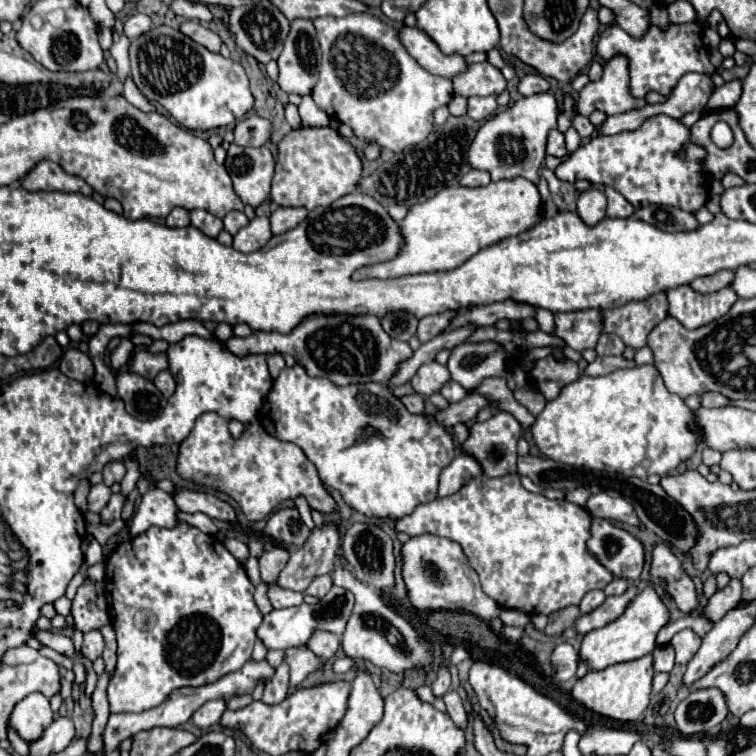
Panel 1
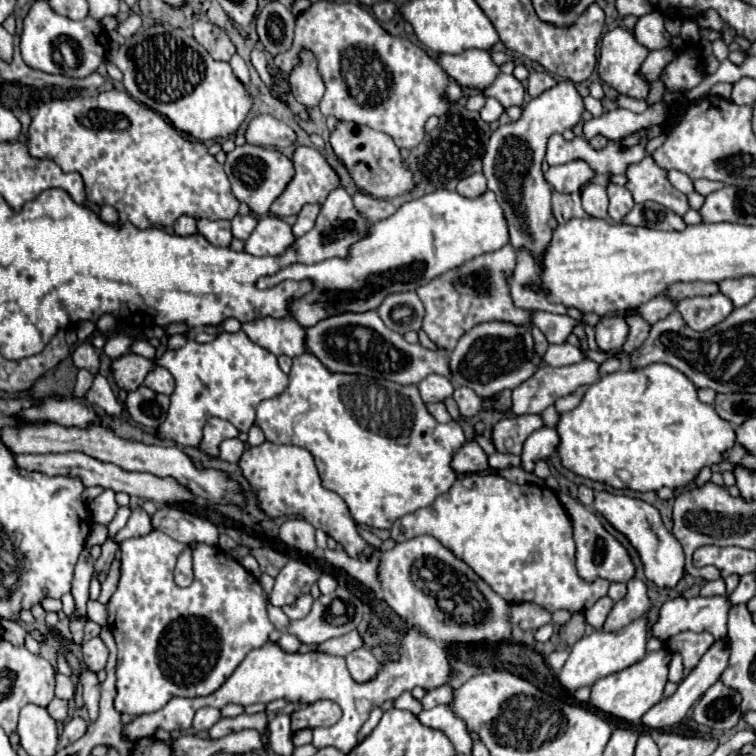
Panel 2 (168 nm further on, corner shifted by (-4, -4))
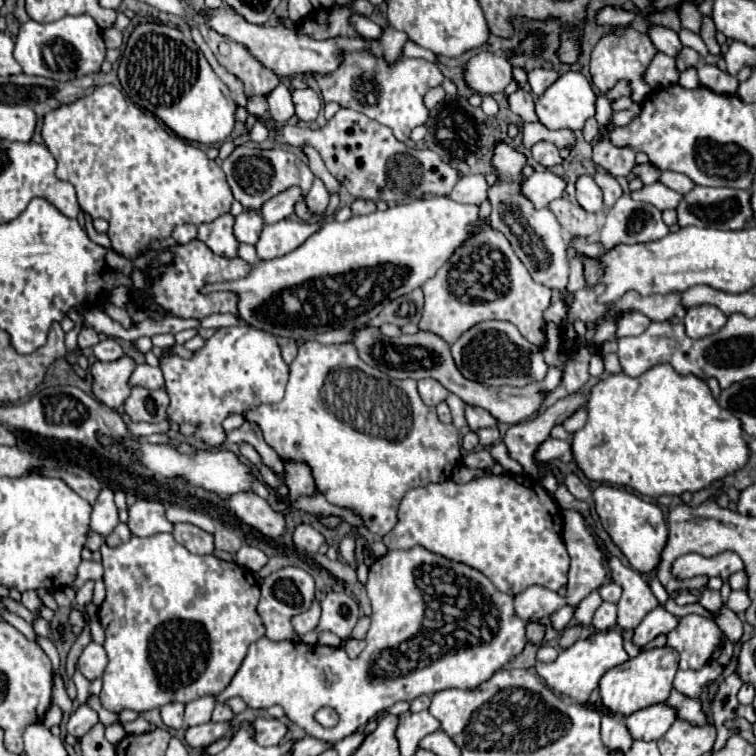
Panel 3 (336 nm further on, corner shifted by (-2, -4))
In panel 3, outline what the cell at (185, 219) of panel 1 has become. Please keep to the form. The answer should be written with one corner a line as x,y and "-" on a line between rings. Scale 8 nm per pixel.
182,224
182,226
174,228
172,238
174,238
178,244
188,244
190,240
196,238
196,226
194,226
194,224

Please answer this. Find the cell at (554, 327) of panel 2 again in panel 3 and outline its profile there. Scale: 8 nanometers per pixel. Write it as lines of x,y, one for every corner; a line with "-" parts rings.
708,304
694,306
684,316
686,334
690,338
706,338
706,336
718,332
724,324
726,324
724,312
718,310
716,306
708,306

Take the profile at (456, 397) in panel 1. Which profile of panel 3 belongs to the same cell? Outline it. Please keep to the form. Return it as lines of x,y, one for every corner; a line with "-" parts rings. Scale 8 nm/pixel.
466,406
466,420
470,430
480,430
480,428
496,428
498,420
494,416
490,416
490,412
486,412
484,408
476,408
476,406

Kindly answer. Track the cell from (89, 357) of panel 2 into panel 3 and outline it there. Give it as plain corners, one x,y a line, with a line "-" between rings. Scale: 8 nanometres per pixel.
84,326
80,330
80,334
78,334
78,346
80,348
90,348
90,346
94,346
98,342
100,342
100,336
98,336
98,332
94,332
94,328

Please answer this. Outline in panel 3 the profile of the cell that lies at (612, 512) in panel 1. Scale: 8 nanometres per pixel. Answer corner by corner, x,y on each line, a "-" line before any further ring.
600,484
592,492
592,498
604,530
610,534
612,542
620,548
620,552
628,558
630,566
638,572
654,572
660,562
660,552
668,540
668,528
662,510
656,504
642,500
634,492
608,484

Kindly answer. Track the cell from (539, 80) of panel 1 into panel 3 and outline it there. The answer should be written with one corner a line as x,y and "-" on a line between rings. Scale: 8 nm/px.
538,68
538,70
532,70
528,72
528,82
532,86
532,92
536,96
542,96
546,92
546,88
550,88
556,80
558,80
558,72
556,70
544,70
544,68

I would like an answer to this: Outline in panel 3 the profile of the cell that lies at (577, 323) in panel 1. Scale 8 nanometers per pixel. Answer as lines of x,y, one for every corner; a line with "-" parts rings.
630,312
622,320
618,320
618,338
624,336
640,336
650,326
650,318
640,312

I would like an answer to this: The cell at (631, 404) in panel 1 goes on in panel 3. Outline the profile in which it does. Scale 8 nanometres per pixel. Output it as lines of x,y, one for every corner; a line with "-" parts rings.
658,364
638,378
620,372
598,382
590,392
588,422
572,436
572,452
586,478
628,486
648,498
664,494
680,496
684,492
694,494
738,472
738,468
744,468
750,456
750,448
742,434
742,422
718,404
704,380
690,374
680,376
670,364

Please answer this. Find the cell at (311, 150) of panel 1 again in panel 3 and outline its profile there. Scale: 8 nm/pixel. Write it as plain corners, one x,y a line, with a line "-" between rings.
288,188
276,196
272,196
266,204
262,204
262,218
266,224
280,222
288,216
294,214
294,204
302,200
302,190
300,188

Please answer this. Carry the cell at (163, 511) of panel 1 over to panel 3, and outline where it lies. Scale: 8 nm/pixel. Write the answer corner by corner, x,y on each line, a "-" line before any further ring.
174,524
174,538
182,546
186,546
192,554
212,554
214,552
214,536
200,530
192,524

